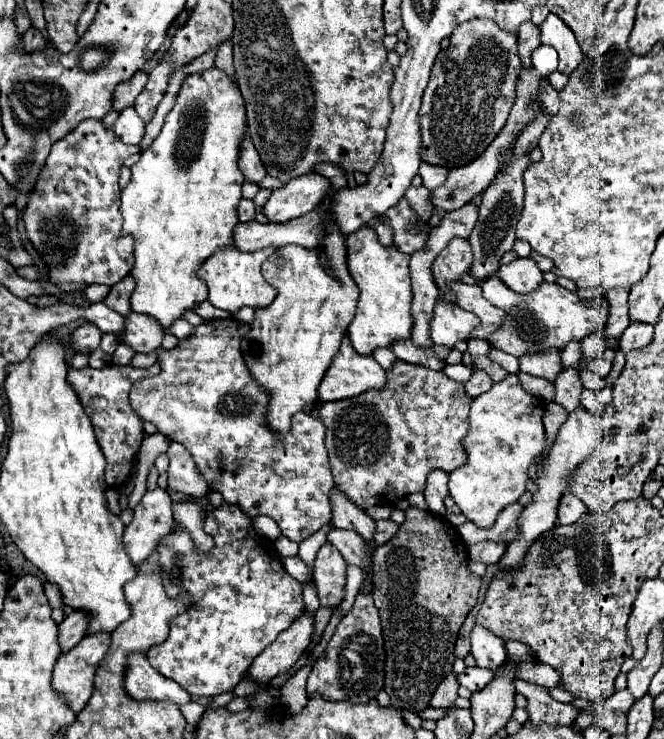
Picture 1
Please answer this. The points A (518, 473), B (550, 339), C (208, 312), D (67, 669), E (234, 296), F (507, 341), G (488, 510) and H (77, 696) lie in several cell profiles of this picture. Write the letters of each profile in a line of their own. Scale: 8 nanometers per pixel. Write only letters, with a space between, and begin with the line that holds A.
A G
B F
C
D H
E

